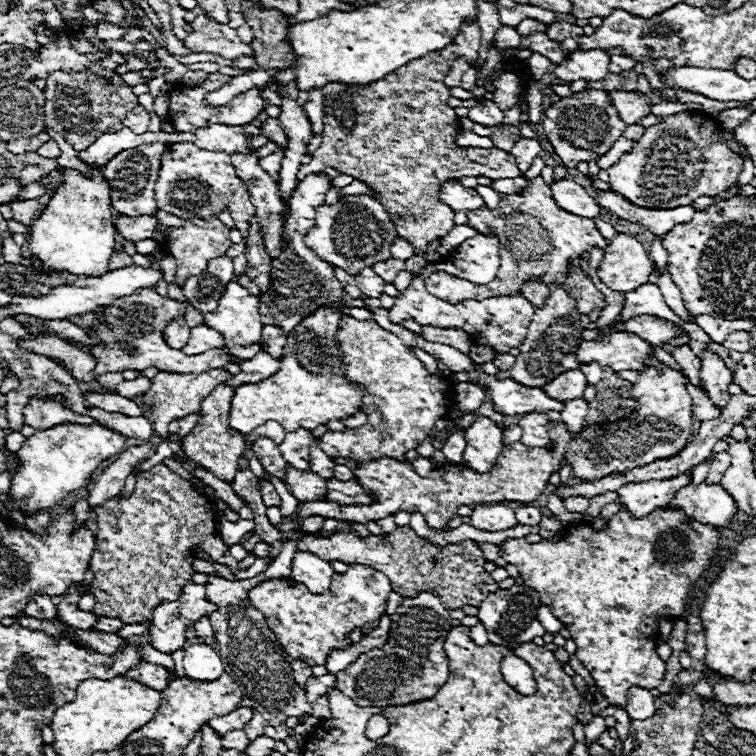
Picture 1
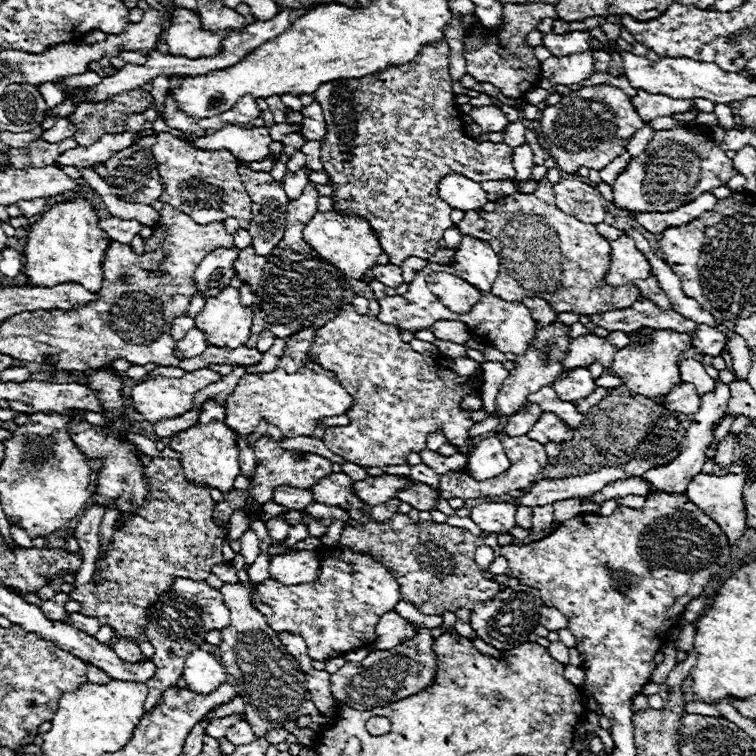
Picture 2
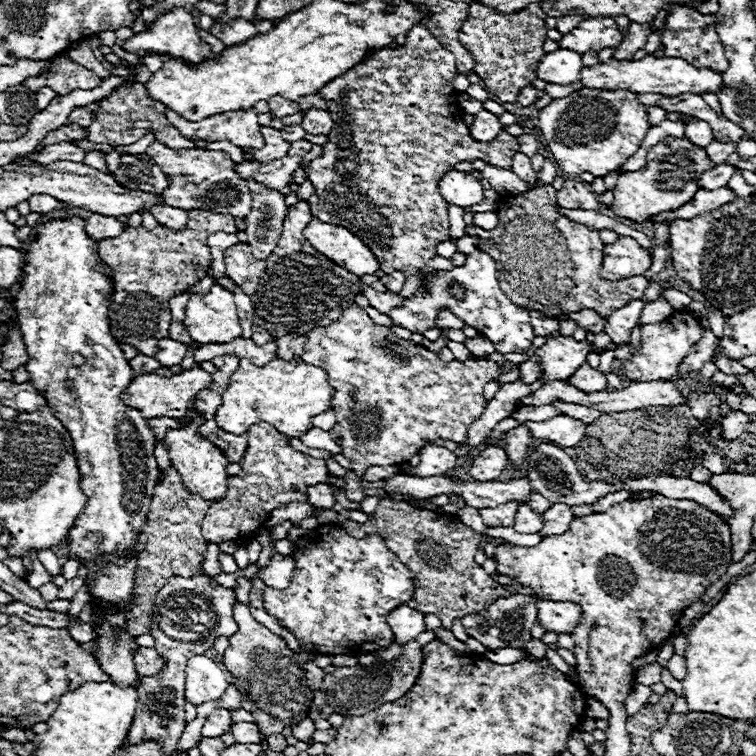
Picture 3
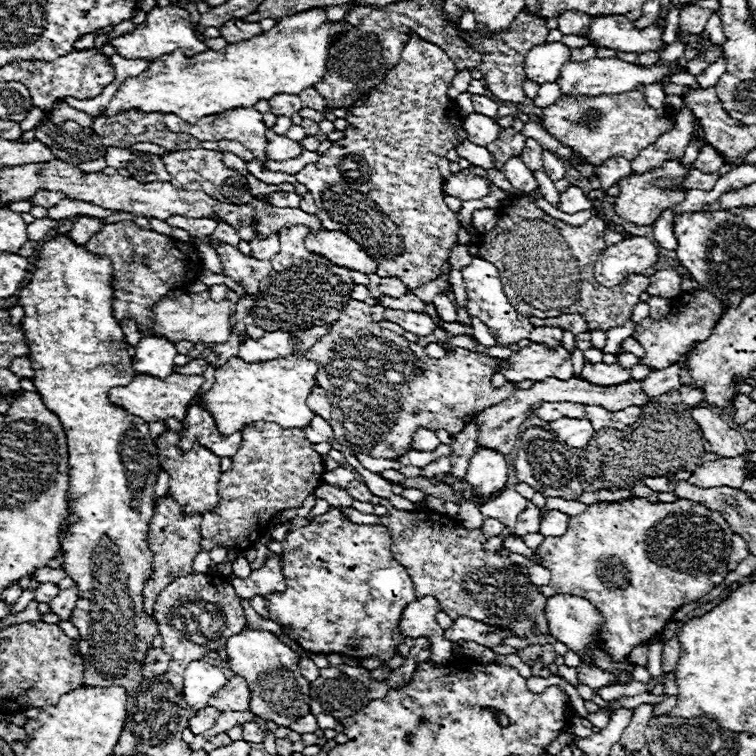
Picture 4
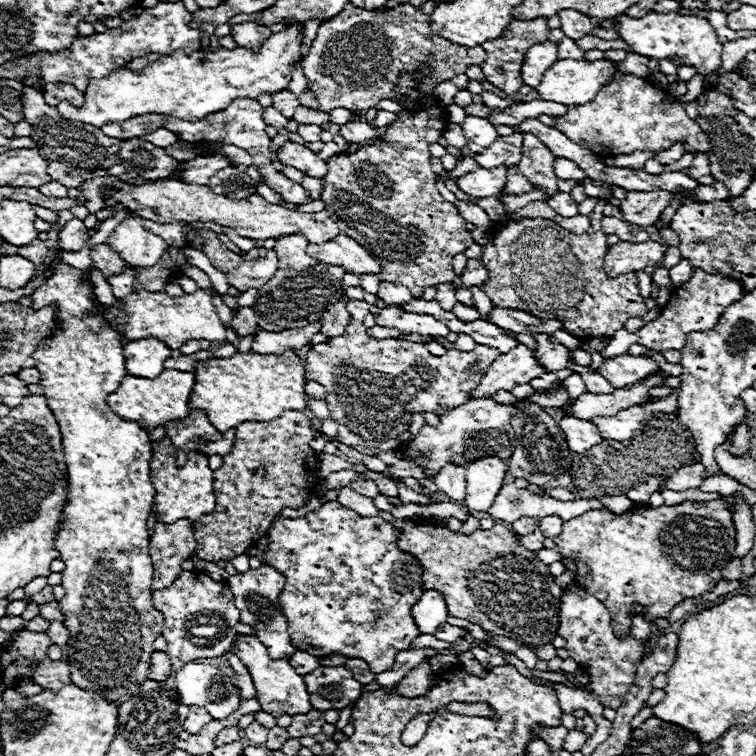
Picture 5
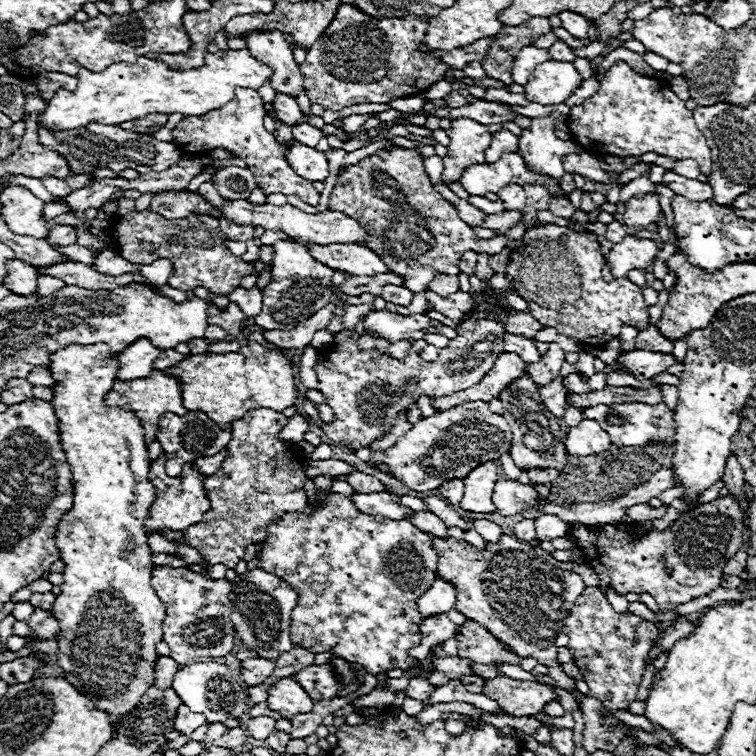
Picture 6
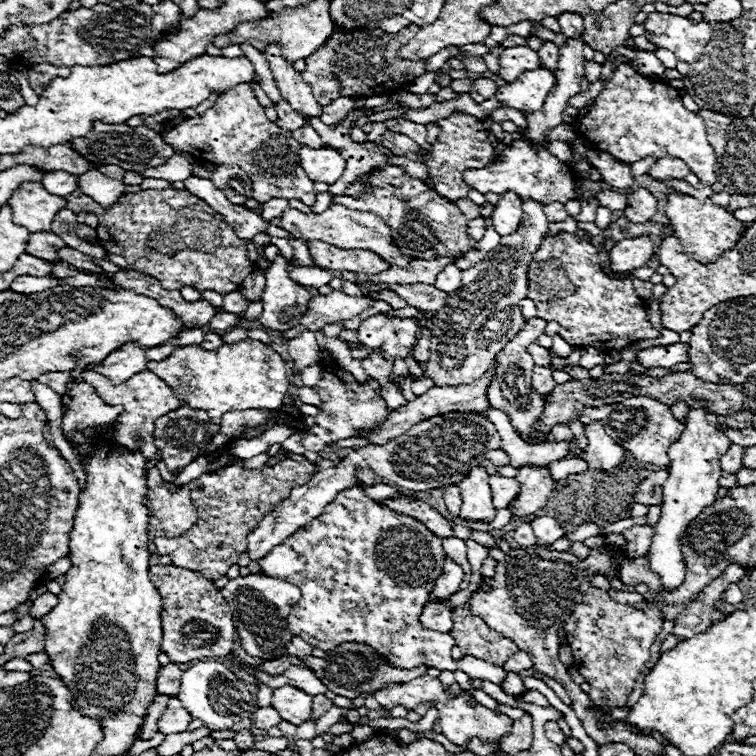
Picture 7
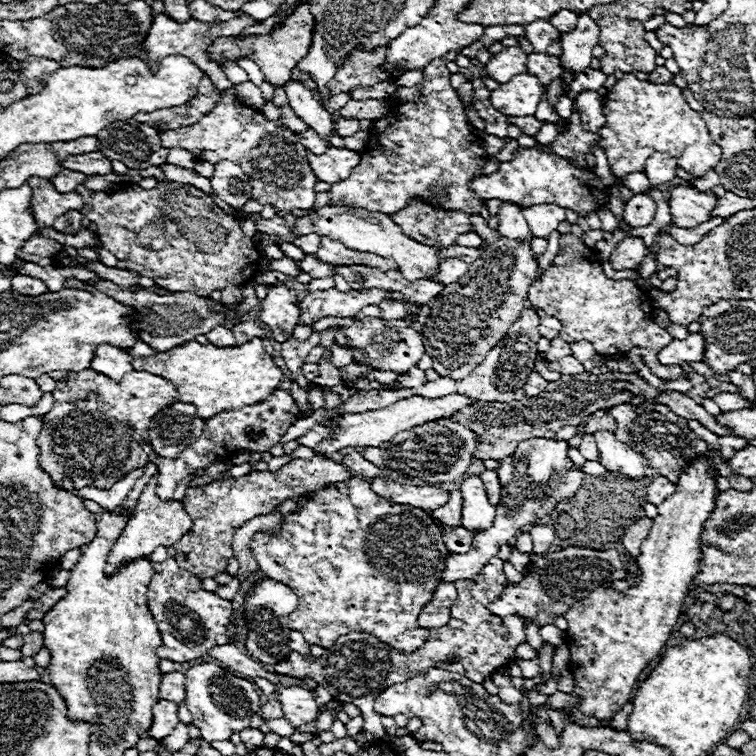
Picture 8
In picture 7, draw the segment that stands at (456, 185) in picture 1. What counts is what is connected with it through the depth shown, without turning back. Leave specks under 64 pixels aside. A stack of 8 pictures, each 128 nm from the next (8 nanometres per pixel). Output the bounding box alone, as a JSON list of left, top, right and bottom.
[464,140,576,204]

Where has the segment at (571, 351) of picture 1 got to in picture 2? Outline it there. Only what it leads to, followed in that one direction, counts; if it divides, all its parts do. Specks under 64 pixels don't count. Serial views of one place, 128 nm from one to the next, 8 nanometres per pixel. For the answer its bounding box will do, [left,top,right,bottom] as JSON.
[492,322,568,418]

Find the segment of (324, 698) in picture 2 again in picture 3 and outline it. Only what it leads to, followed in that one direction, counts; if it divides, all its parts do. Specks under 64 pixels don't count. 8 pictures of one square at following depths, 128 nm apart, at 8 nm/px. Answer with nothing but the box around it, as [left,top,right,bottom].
[302,662,324,692]

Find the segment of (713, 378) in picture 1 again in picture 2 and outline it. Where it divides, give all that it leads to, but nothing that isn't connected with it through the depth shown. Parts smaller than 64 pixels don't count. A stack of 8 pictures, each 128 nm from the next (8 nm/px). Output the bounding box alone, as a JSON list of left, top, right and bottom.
[644,382,730,494]

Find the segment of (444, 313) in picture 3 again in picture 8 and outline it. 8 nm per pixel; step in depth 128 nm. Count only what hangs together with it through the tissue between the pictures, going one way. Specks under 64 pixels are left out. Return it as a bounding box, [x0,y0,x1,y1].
[438,258,468,286]

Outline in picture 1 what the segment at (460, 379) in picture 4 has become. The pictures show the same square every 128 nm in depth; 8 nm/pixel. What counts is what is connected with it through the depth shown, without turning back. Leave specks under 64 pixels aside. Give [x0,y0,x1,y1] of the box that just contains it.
[318,314,454,462]

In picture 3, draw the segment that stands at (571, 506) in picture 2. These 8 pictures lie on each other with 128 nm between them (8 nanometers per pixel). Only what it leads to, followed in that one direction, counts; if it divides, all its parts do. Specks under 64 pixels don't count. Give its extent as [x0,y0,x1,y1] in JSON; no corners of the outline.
[540,504,574,536]

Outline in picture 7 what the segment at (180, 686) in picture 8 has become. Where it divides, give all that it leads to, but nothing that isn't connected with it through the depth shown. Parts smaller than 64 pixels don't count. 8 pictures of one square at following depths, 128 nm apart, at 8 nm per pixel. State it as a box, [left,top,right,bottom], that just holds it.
[158,664,182,696]

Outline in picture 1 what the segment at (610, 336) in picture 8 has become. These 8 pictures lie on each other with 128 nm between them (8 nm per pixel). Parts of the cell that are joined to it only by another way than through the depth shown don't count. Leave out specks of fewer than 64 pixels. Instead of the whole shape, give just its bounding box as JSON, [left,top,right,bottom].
[426,176,608,315]

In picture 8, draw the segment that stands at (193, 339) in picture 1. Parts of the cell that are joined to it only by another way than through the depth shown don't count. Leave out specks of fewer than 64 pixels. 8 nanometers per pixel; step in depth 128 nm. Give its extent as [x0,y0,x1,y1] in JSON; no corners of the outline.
[90,344,132,382]

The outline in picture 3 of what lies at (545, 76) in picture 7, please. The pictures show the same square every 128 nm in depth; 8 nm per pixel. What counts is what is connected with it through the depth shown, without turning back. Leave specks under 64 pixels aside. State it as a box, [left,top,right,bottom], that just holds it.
[578,56,722,96]

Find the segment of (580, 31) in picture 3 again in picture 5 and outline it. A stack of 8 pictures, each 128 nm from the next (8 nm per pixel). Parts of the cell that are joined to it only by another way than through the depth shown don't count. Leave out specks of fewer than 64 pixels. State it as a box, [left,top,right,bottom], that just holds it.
[616,12,722,76]

